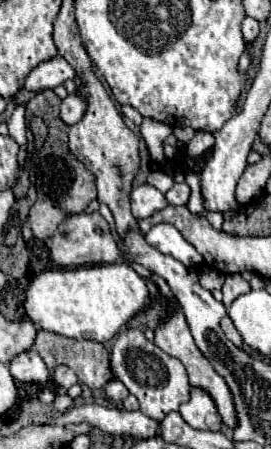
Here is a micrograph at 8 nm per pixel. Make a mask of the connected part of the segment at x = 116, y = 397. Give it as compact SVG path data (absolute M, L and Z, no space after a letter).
M111 379L111 381L107 383L107 387L105 387L105 395L107 395L111 401L123 401L123 399L129 395L129 391L127 391L127 387L125 387L121 381Z

